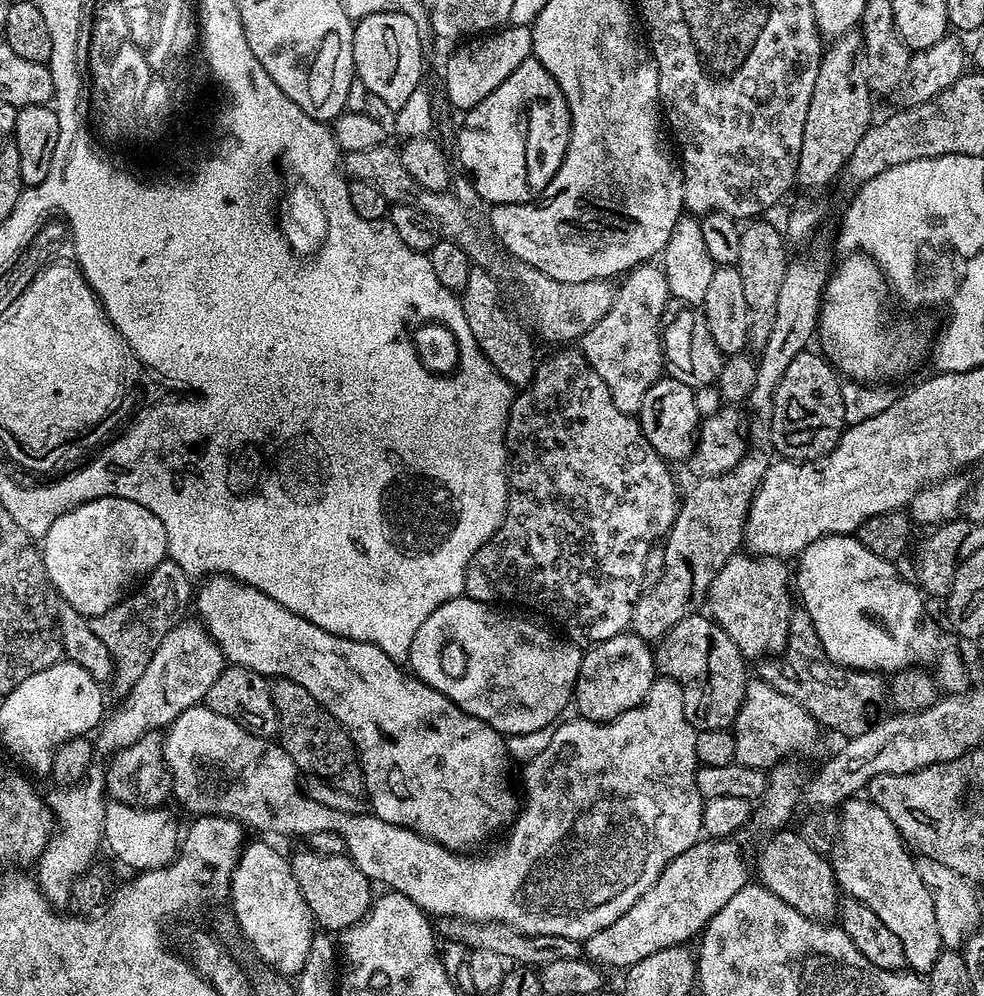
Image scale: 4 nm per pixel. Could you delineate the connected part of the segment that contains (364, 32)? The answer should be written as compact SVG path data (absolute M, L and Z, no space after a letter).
M379 12L363 16L355 21L351 29L350 39L356 67L354 76L366 84L366 90L370 94L378 94L378 98L382 98L382 102L386 102L390 110L401 108L410 99L410 94L414 94L414 90L421 87L423 80L420 79L424 76L424 44L420 41L420 36L422 30L419 26L401 12Z

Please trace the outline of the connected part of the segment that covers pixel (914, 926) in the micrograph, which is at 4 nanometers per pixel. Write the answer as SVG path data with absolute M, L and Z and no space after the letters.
M867 798L847 799L838 813L840 841L833 846L830 855L837 885L847 895L870 906L870 910L874 910L874 914L878 914L878 918L882 918L882 922L898 934L904 951L904 963L913 973L931 972L942 951L938 922L934 922L930 890L926 890L926 882L922 882L915 859L911 853L908 854L909 849L900 831L894 822L890 822L890 818L886 818L886 810Z

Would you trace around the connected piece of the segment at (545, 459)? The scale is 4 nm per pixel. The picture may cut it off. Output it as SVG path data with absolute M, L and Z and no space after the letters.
M579 351L556 352L549 360L541 359L537 363L532 383L512 401L508 411L508 428L504 431L504 442L508 473L508 505L504 507L504 519L500 521L496 533L476 551L474 558L470 558L464 575L464 595L472 600L485 602L513 600L516 604L524 603L528 608L537 608L538 611L545 612L561 628L559 631L577 646L591 646L602 643L606 638L614 638L631 625L634 606L639 602L644 588L646 554L657 541L667 537L669 528L676 521L678 495L676 496L672 476L668 473L669 465L650 446L640 428L639 419L614 406L606 382L598 378L598 374L593 372Z

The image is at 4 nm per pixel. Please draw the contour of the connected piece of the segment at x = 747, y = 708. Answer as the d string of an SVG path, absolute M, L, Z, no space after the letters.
M763 678L749 679L734 725L739 763L751 768L770 769L795 757L792 756L795 752L810 751L816 744L816 732L816 720L798 702L770 686Z

